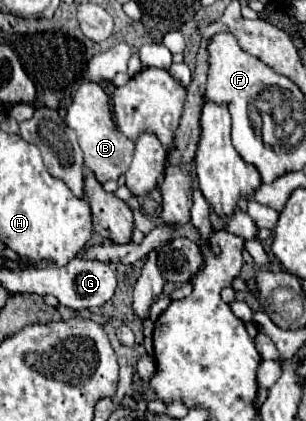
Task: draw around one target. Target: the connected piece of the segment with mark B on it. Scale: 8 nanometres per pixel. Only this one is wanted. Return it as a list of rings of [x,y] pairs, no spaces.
[[[81,83],[77,89],[73,103],[67,107],[65,123],[77,133],[81,151],[85,155],[85,165],[95,173],[99,183],[109,179],[117,181],[121,173],[129,169],[131,155],[133,155],[133,141],[129,141],[113,123],[109,95],[103,91],[99,83]]]

